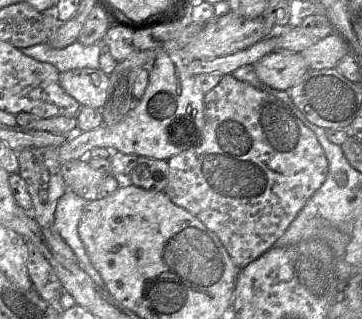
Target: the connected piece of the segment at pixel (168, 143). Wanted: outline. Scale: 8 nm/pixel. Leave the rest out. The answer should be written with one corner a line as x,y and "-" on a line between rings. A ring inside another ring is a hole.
158,55
149,68
149,83
144,95
117,124
99,126
88,132
76,132
59,148
62,163
80,159
95,147
125,154
169,160
195,142
205,126
205,94
196,85
195,76
187,68
185,57

